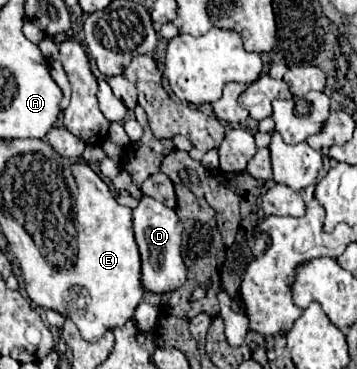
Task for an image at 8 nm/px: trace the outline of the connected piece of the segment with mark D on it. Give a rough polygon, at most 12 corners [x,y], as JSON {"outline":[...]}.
{"outline":[[153,197],[133,209],[141,285],[163,295],[181,289],[183,225]]}

